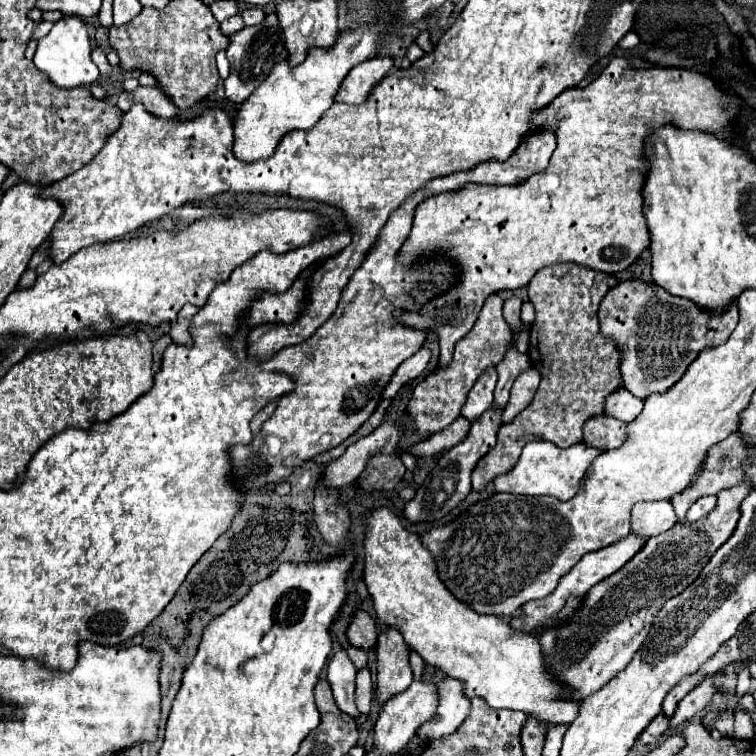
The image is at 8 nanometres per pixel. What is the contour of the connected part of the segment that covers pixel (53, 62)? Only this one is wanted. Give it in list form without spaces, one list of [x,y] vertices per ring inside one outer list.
[[[63,16],[59,22],[55,22],[53,30],[39,40],[33,62],[57,88],[65,90],[81,86],[89,88],[99,78],[99,68],[91,60],[91,42],[87,36],[85,22],[77,16]]]

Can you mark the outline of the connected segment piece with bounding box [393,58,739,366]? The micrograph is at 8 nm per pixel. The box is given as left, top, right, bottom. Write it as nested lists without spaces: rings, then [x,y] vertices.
[[[613,58],[603,74],[587,88],[567,88],[551,104],[533,112],[525,138],[539,130],[553,130],[557,138],[557,148],[545,170],[529,176],[517,186],[471,182],[461,190],[441,192],[417,204],[411,232],[401,246],[397,260],[403,268],[413,268],[419,262],[443,258],[455,268],[457,282],[417,312],[395,310],[395,320],[407,328],[435,332],[441,346],[439,362],[445,366],[451,362],[453,344],[473,328],[477,314],[491,292],[523,288],[537,270],[553,264],[579,264],[605,274],[625,270],[641,250],[649,246],[649,232],[641,212],[643,198],[639,192],[647,172],[643,160],[643,138],[647,132],[671,122],[677,128],[707,130],[715,136],[733,140],[731,120],[737,112],[737,102],[725,98],[709,78],[695,70],[633,68],[625,58]]]

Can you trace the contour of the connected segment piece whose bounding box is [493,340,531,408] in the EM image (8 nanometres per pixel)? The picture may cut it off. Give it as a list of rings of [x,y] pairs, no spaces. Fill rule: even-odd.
[[[511,340],[511,348],[507,348],[507,356],[497,364],[497,372],[499,372],[499,382],[495,386],[495,402],[493,406],[503,408],[509,400],[509,390],[513,386],[513,380],[531,366],[529,356],[521,356],[515,348],[515,342]]]

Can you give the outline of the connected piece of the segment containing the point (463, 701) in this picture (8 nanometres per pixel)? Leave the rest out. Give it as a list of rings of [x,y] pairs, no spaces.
[[[443,678],[439,682],[439,706],[437,706],[437,712],[429,722],[425,722],[419,728],[417,736],[421,740],[443,738],[443,736],[455,732],[463,724],[469,710],[471,710],[471,700],[463,692],[461,680]]]

